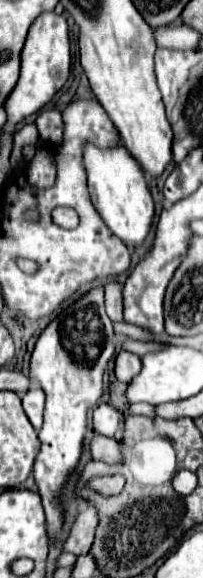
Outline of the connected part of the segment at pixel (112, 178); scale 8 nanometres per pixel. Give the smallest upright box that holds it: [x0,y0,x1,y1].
[83,142,155,244]

